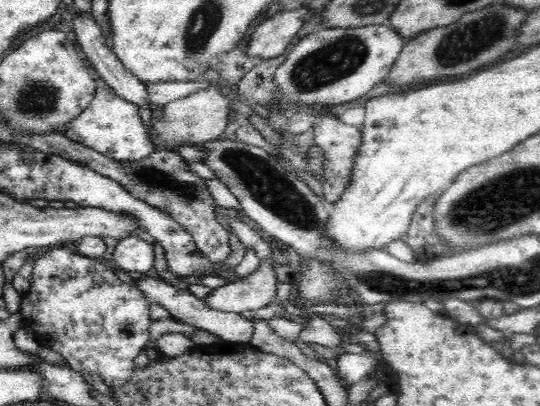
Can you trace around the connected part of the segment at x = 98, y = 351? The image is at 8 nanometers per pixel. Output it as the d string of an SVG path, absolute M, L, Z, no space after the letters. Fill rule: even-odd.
M66 245L54 246L43 251L33 263L29 289L21 295L19 312L25 328L32 331L40 343L60 353L68 366L77 373L102 377L110 388L124 387L134 375L134 358L150 345L148 326L151 322L150 301L136 288L121 281L114 271L108 269L103 259L86 257L72 252Z

